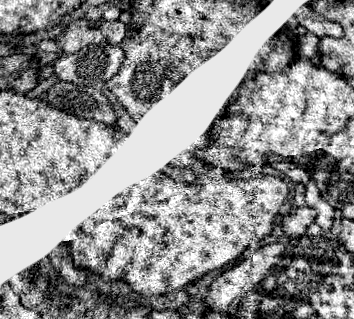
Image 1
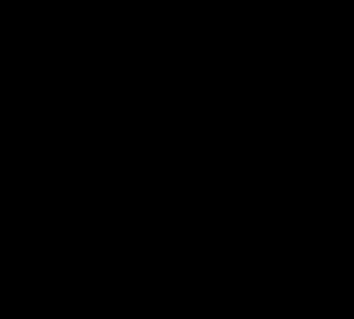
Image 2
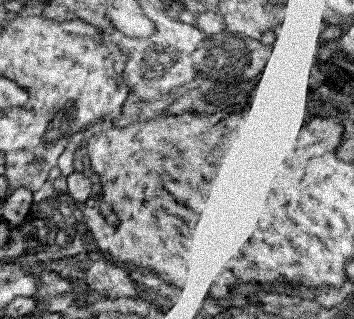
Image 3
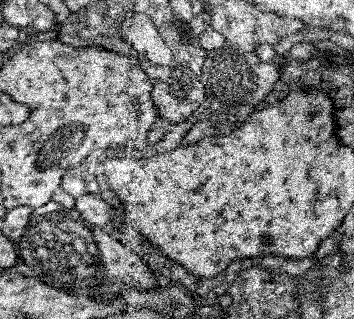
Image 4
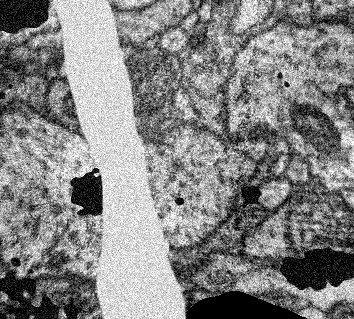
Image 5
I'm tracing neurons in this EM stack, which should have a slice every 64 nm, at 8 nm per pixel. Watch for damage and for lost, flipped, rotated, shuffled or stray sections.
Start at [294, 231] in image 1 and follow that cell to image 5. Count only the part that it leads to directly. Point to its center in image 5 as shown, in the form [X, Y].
[270, 196]

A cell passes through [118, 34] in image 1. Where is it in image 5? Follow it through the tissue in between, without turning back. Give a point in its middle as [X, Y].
[174, 39]

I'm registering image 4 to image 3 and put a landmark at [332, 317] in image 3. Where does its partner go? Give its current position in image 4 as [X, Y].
[303, 285]

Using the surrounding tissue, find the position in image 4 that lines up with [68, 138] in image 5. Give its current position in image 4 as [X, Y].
[261, 119]

